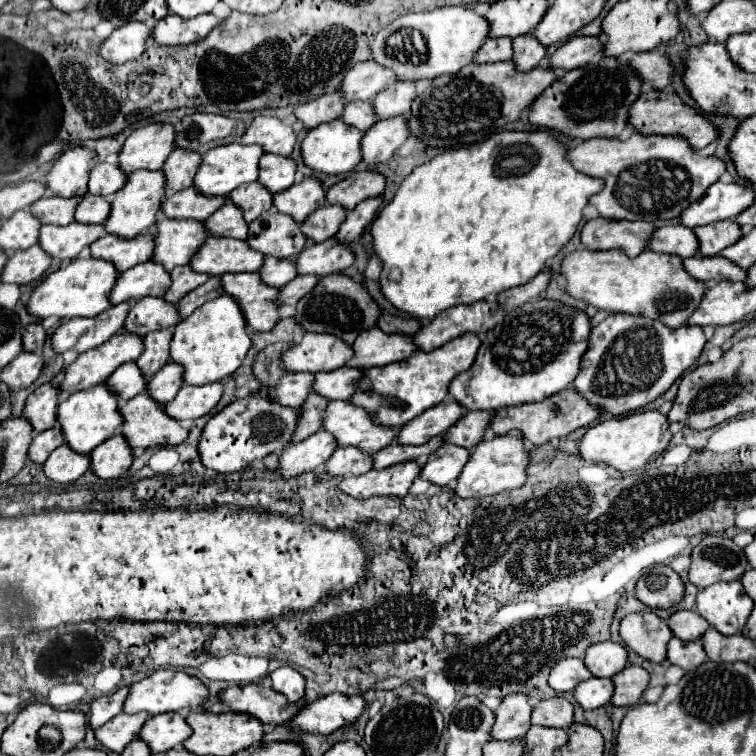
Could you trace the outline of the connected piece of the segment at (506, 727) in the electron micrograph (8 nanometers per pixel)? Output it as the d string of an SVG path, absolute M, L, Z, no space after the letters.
M526 694L506 696L494 714L496 714L496 722L492 736L496 740L524 738L526 732L530 730L532 706Z

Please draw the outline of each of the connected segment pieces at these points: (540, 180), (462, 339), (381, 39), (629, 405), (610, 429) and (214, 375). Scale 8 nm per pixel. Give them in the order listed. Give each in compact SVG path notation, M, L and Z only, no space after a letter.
M500 132L484 140L482 144L472 144L468 148L458 150L446 150L432 158L430 162L418 166L412 170L412 174L400 184L398 192L394 194L392 202L382 208L378 218L372 222L370 234L372 234L372 250L382 262L382 272L378 278L380 290L386 300L390 300L400 312L406 312L420 320L432 320L436 314L444 312L446 308L452 308L456 304L472 304L482 300L488 294L500 294L502 290L508 290L512 286L526 284L530 278L534 278L544 262L558 254L558 250L574 236L580 220L582 220L582 208L588 204L588 198L604 188L602 180L590 178L582 172L578 172L568 160L566 160L566 148L552 138L548 132Z
M464 334L446 342L434 352L418 350L402 362L386 364L382 368L366 368L362 370L362 378L356 382L356 390L350 396L350 402L354 406L364 408L374 424L384 428L400 428L446 398L446 388L450 380L472 366L478 348L480 348L478 336Z
M450 6L436 8L432 12L414 12L396 18L376 34L370 46L370 58L380 66L390 68L398 80L432 80L436 76L460 72L470 64L486 36L486 18L478 16L470 8Z
M610 314L592 328L590 346L582 356L580 372L572 384L592 406L612 416L622 416L644 408L664 394L678 376L696 364L704 344L706 336L702 328L666 328L662 322L646 320L644 316Z
M640 410L588 428L588 432L578 442L578 454L586 462L606 464L622 474L628 474L632 470L644 468L644 464L658 458L666 450L670 438L672 434L668 432L668 420L664 414L660 414L658 410Z
M218 296L194 310L186 320L178 322L174 328L174 338L170 342L170 362L184 368L182 380L192 386L204 386L218 382L224 376L232 376L246 358L248 348L252 346L248 326L244 316L230 296Z

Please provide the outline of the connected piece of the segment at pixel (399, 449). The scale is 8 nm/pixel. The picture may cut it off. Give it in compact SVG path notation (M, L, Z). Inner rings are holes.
M438 438L438 440L430 440L430 442L424 444L424 446L400 446L400 444L388 444L386 448L378 450L378 452L372 456L372 466L374 466L374 470L382 470L382 468L388 468L388 466L392 466L392 464L408 462L408 460L412 460L412 458L430 454L430 452L438 450L440 446L442 446L442 438Z

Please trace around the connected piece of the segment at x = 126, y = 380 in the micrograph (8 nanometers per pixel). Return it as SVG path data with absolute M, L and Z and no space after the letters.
M126 362L112 372L112 376L106 380L106 386L118 396L120 402L126 402L146 390L146 378L142 372L138 372L134 362Z

